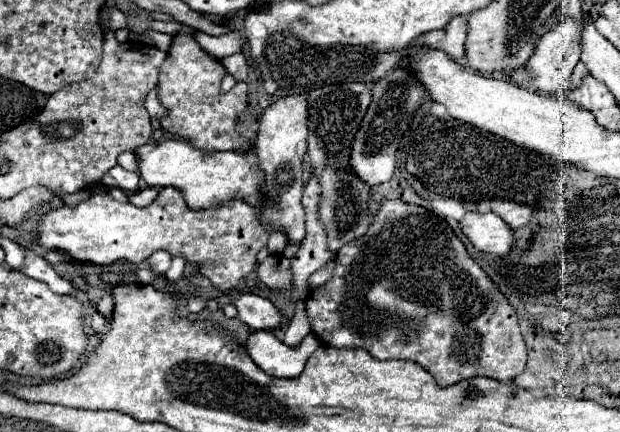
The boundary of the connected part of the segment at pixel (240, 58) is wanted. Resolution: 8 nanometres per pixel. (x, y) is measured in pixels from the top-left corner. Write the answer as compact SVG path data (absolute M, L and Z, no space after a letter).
M235 53L235 55L229 55L229 57L223 57L221 59L221 65L225 67L227 73L231 73L237 81L245 81L247 79L247 61L245 61L245 55L243 53Z

